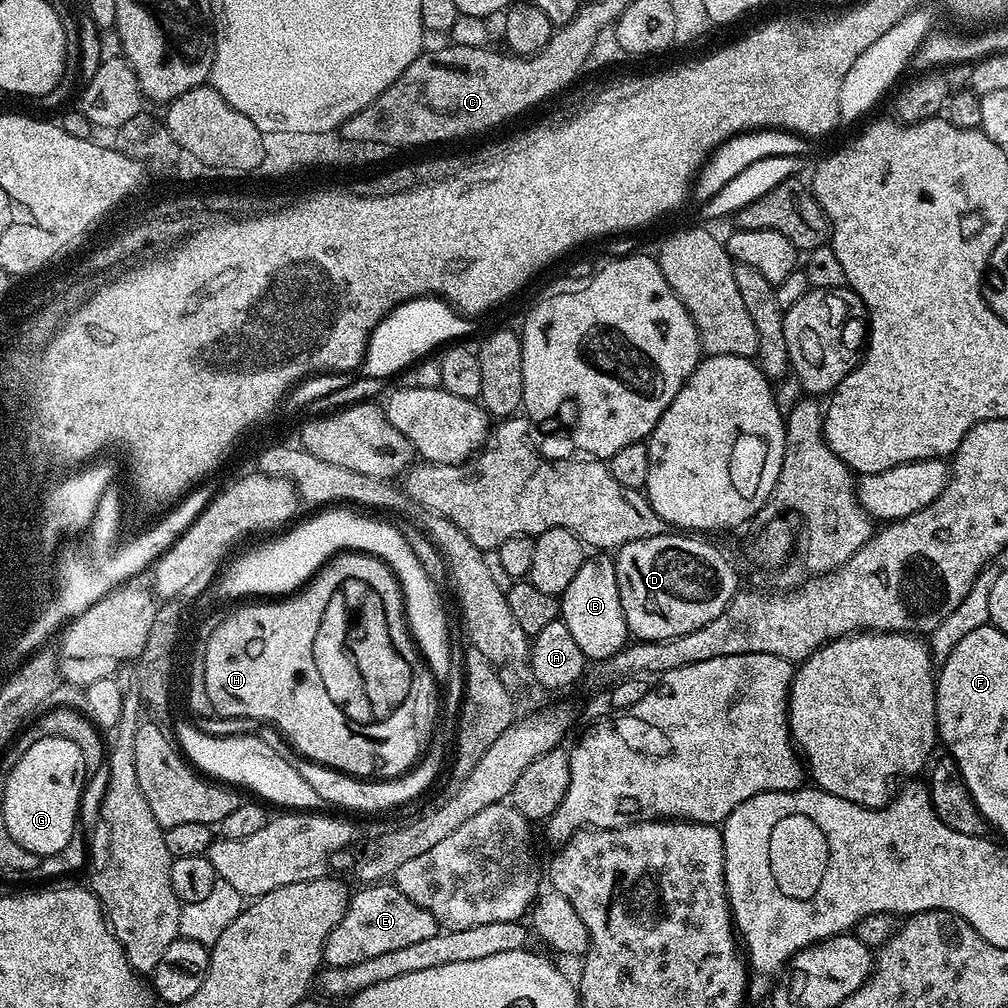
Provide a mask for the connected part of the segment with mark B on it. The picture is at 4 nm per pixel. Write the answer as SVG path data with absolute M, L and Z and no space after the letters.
M592 554L582 562L578 574L566 586L560 597L560 614L574 642L578 642L582 654L589 660L607 662L629 643L630 633L622 614L622 598L618 590L616 562L608 554Z

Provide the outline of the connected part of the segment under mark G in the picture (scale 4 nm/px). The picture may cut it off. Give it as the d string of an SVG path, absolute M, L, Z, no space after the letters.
M38 738L30 750L21 754L5 780L2 809L14 841L40 857L58 854L62 846L73 843L84 779L84 755L74 742L66 738Z

